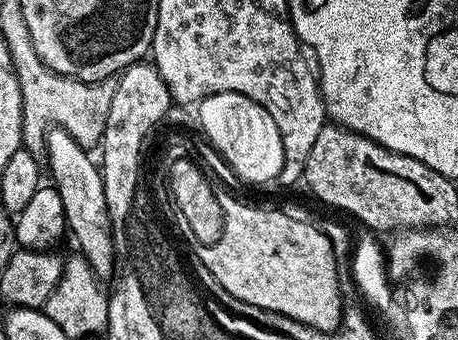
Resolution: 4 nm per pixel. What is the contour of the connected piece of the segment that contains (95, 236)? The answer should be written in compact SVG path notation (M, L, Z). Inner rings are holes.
M53 126L46 133L46 149L44 163L48 175L52 178L52 186L60 193L60 201L64 201L64 213L69 234L74 234L78 242L77 250L92 265L99 277L113 276L114 271L114 231L106 212L104 201L104 181L99 164L90 160L91 152L81 147L62 127ZM114 271L114 272L113 272Z

